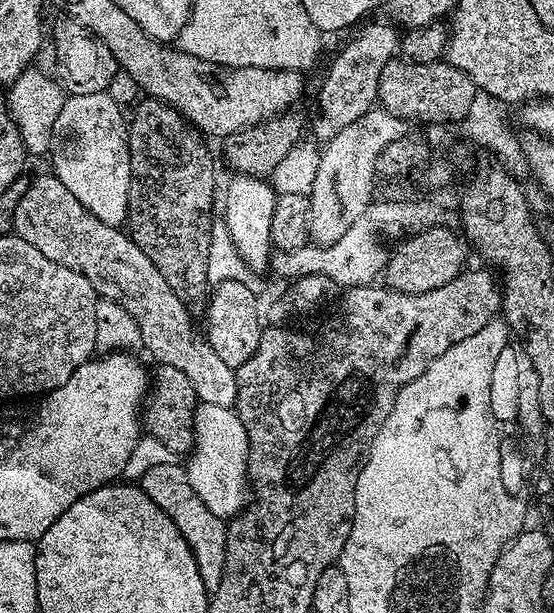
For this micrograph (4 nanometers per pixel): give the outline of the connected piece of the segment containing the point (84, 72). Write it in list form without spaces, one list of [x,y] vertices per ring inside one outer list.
[[[59,17],[52,27],[50,24],[43,46],[39,48],[37,67],[51,78],[58,79],[72,95],[107,91],[115,79],[115,74],[120,74],[121,71],[113,53],[109,53],[109,49],[99,42],[94,33],[82,27],[75,19],[66,17]]]

